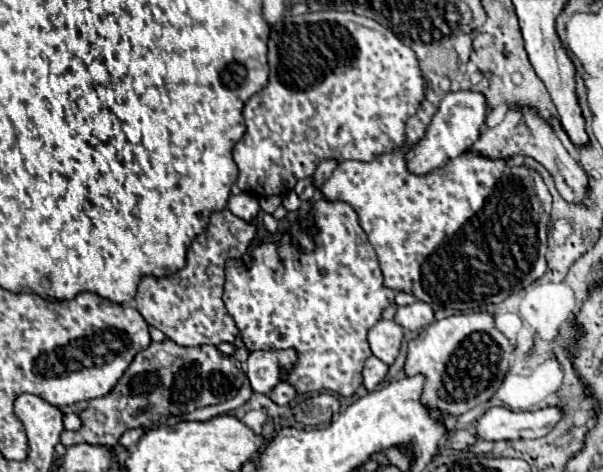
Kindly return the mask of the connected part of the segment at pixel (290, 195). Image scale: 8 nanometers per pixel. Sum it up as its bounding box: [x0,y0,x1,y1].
[282,190,302,211]

